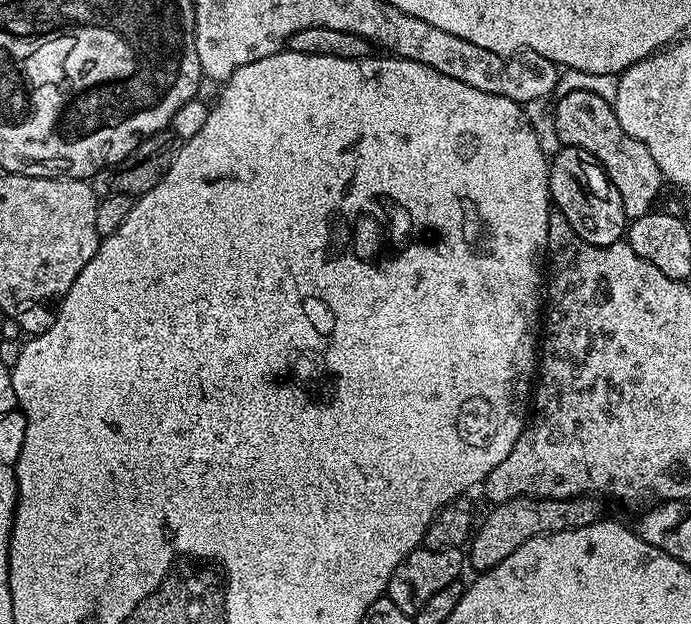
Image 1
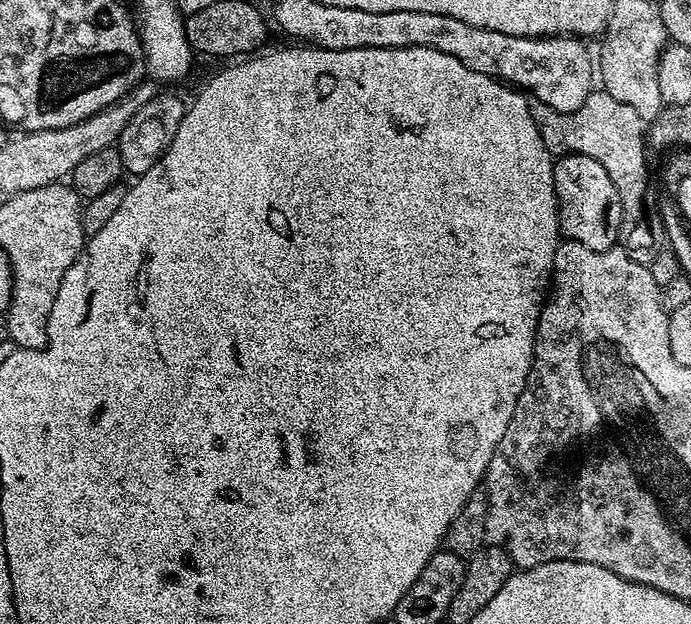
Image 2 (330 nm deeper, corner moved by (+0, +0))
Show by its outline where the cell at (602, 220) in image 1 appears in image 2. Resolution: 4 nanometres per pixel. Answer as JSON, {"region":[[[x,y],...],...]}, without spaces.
{"region":[[[564,154],[553,163],[552,173],[556,187],[556,207],[560,209],[561,233],[590,250],[604,252],[617,247],[622,226],[622,202],[602,162],[594,162],[594,158],[589,156]]]}

